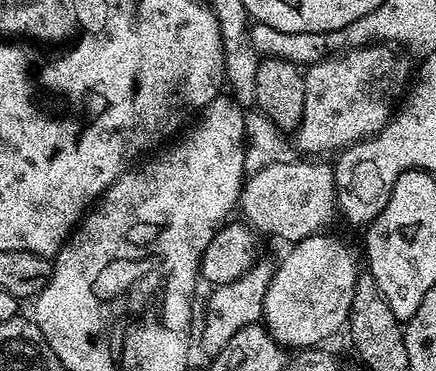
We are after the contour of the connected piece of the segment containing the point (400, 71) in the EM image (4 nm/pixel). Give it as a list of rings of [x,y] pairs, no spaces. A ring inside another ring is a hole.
[[[377,42],[363,48],[349,48],[335,58],[320,58],[317,64],[305,67],[306,102],[300,125],[294,130],[295,147],[300,152],[336,154],[382,131],[392,119],[410,80],[408,64],[400,60],[399,54],[395,47]]]

